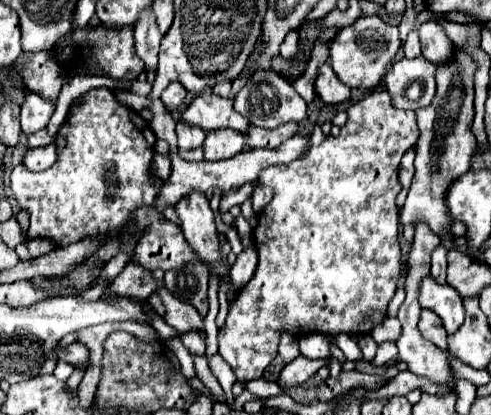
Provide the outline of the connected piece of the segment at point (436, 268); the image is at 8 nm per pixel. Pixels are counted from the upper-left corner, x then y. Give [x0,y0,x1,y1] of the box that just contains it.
[431,243,447,283]

